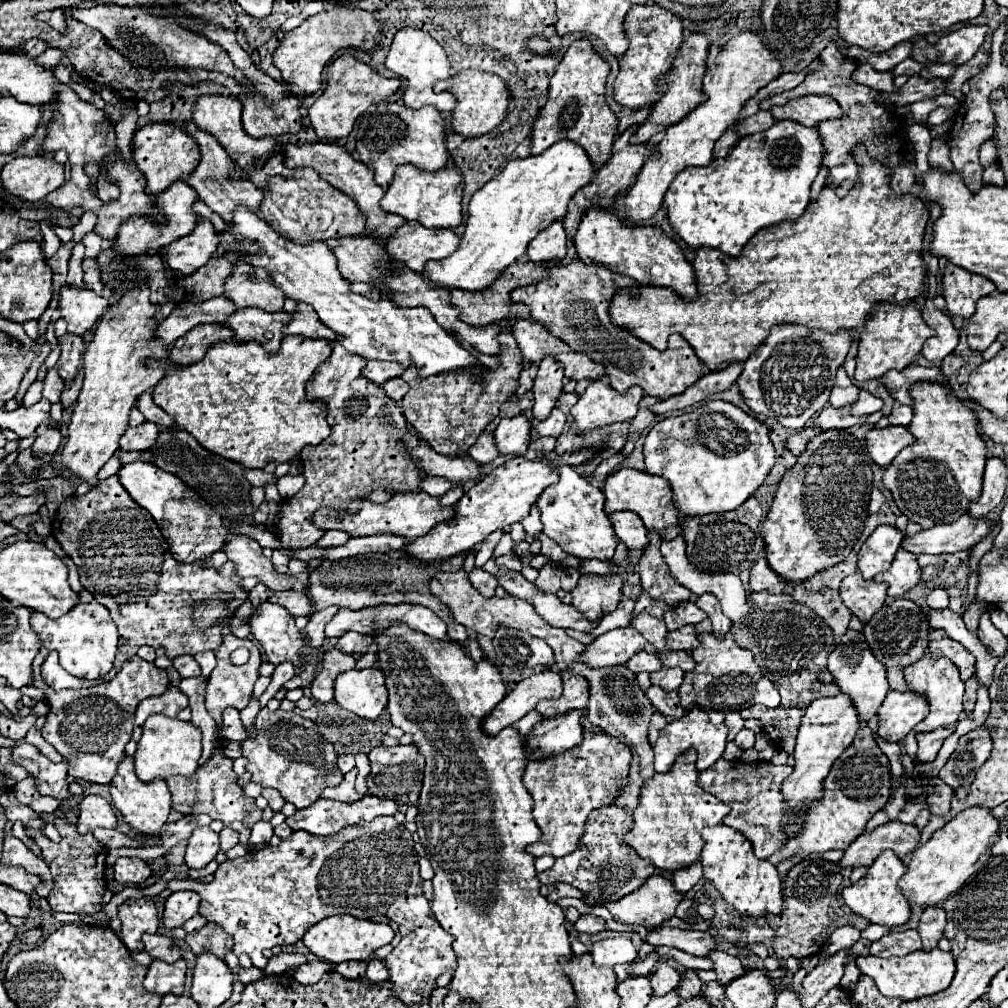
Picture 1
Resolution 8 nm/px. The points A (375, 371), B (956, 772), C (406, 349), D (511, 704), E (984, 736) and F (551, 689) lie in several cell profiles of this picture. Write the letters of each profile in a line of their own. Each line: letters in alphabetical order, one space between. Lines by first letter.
A
B E
C
D F

